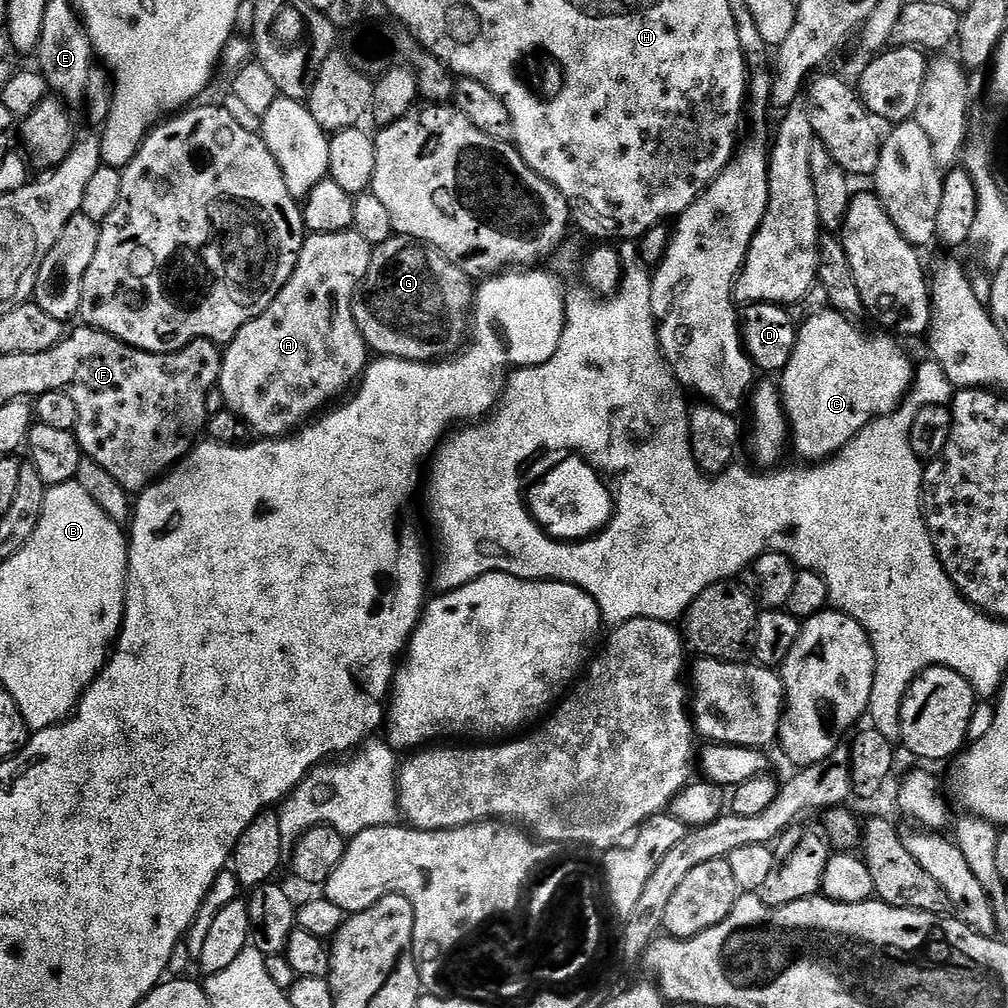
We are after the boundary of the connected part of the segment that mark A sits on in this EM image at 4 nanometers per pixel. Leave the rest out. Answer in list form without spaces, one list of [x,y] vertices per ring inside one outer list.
[[[355,230],[335,232],[334,234],[309,235],[298,254],[298,262],[294,266],[294,274],[290,274],[286,286],[282,286],[282,290],[274,298],[274,302],[270,302],[270,306],[266,306],[266,310],[262,314],[258,314],[253,320],[246,322],[246,326],[242,326],[242,330],[238,330],[236,337],[223,349],[224,361],[220,367],[220,383],[218,387],[222,392],[222,397],[225,399],[227,411],[241,416],[251,426],[253,433],[259,434],[264,438],[279,438],[297,431],[301,426],[309,423],[321,410],[327,409],[329,407],[328,400],[333,399],[332,401],[335,401],[337,398],[343,397],[364,375],[364,370],[370,363],[370,349],[354,322],[352,293],[361,280],[364,279],[366,270],[370,270],[370,258],[372,257],[373,247],[373,244],[366,242],[366,238],[362,238],[362,234],[358,234]]]

